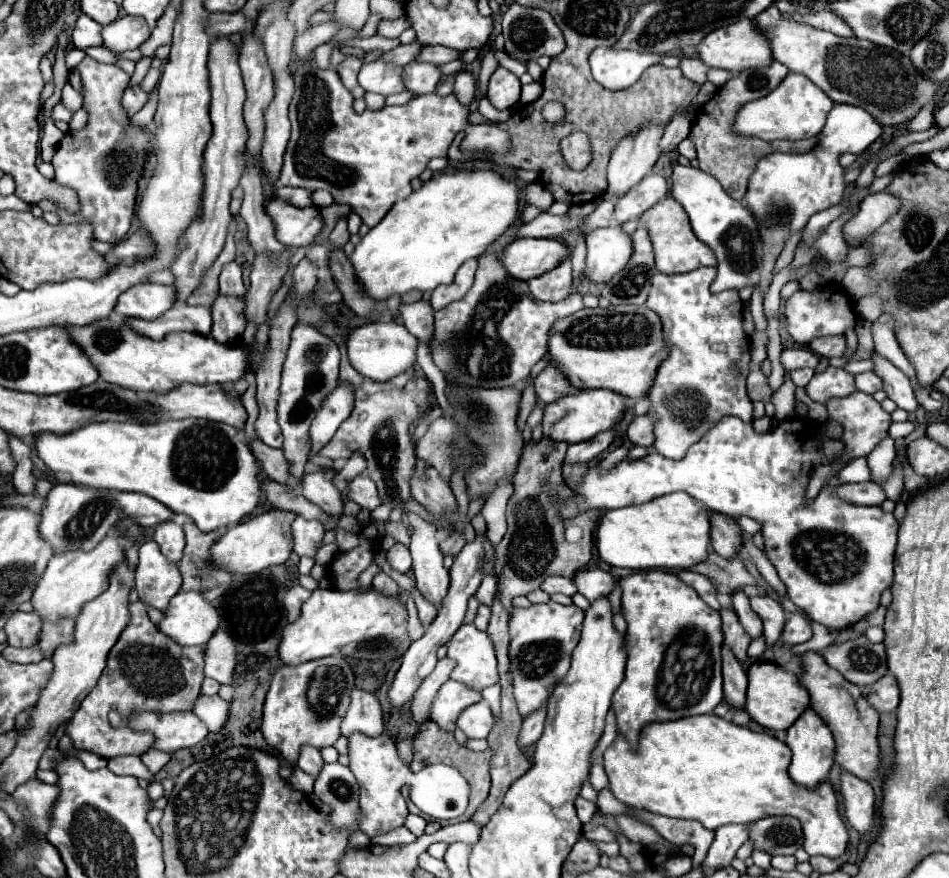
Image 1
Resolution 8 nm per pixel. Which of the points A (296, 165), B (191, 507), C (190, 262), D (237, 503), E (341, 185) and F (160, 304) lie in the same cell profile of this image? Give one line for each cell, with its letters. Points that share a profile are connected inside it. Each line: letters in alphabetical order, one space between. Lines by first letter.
A E
B D
C
F

